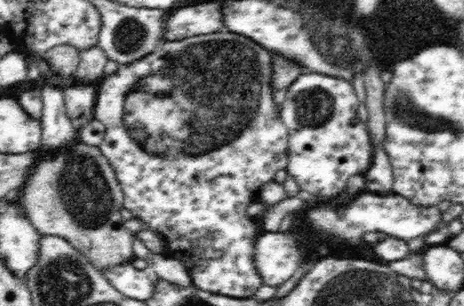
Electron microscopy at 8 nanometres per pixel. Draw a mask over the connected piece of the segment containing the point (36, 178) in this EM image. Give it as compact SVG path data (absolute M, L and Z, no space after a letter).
M79 141L55 153L43 153L21 187L17 201L41 237L55 235L67 239L100 271L130 263L134 235L123 226L123 190L117 176L99 147Z

